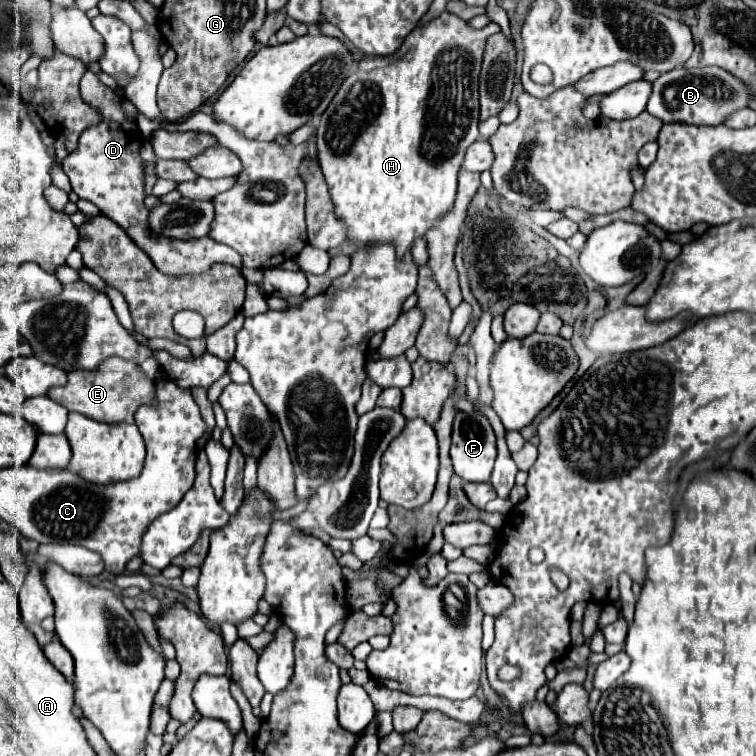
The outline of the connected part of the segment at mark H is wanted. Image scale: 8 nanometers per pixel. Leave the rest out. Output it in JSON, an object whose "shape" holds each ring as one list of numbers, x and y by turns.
{"shape":[[441,13,437,19,433,19,429,25,413,29,411,35,407,35,403,47,389,57,365,57,363,61,357,63,357,69,343,81,341,89,337,91,337,95,333,97,331,105,327,107,327,111,321,117,321,125,317,129,317,149,319,149,319,165,321,171,325,175,327,187,329,187,329,195,335,207,335,215,337,219,341,219,347,225,347,239,351,243,355,243,357,247,371,247,375,243,389,243,395,245,397,257,403,259,405,253,409,253,415,245,415,239,423,239,425,233,435,227,435,223,453,207,455,203,455,195,457,195,457,173,459,173,459,163,463,159,463,151,479,139,479,93,477,93,477,79,479,79,479,71,481,71,481,57,483,57,483,47,485,47,485,39,491,33,499,33,499,25,491,23,485,29,477,31,471,29,461,17,451,15,451,13]]}

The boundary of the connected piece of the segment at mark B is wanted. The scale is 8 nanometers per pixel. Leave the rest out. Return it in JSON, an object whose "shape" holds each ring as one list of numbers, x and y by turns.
{"shape":[[719,67,705,69,673,69,661,73,653,81,653,91,647,103,647,111,663,123,689,123,689,125,719,125,731,111,747,107,747,89,739,79,727,75]]}

